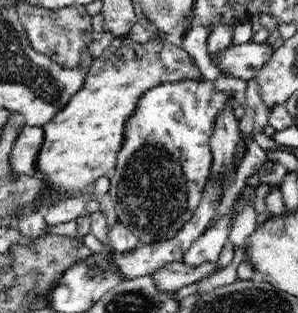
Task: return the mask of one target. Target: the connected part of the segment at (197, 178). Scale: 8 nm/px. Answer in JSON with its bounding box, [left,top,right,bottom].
[110,79,227,245]

